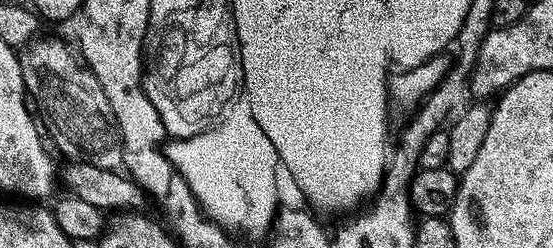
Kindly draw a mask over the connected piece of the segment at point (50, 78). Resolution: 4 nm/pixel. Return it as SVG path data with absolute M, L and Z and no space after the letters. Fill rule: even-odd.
M40 36L28 46L22 47L19 54L19 63L23 73L23 83L30 101L34 105L35 102L39 105L39 110L43 113L44 120L47 121L47 130L45 126L46 137L56 151L59 149L64 154L64 159L84 162L102 170L122 171L124 169L123 138L119 135L119 122L113 116L109 96L105 96L105 88L101 88L101 84L92 72L91 67L83 61L74 49L72 50L61 39L46 38L46 36Z

